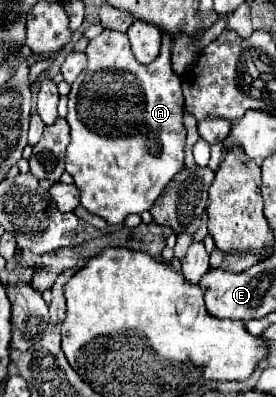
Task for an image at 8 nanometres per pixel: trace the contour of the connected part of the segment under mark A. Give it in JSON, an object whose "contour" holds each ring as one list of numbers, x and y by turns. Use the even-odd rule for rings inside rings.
{"contour":[[103,30,97,38,89,40,89,46,85,48,85,54,89,58,89,64,85,68,85,72,81,72,81,76,77,76,77,80,71,84,71,92,69,92,69,112,67,112,67,122,71,126,71,142,67,146,67,156,65,156,65,166,67,172,73,176,75,186,81,192,81,206,85,206,89,212,101,216,103,220,107,220,109,224,121,224,129,214,143,214,145,210,149,210,155,200,161,196,161,192,165,190,165,186,171,182,171,178,185,168,185,128,183,128,183,92,181,92,181,80,179,76,173,72,171,68,171,40,169,36,163,36,163,50,159,54,157,60,153,60,153,64,143,66,139,62,131,62,131,54,125,54,125,34,117,32,117,30]]}

